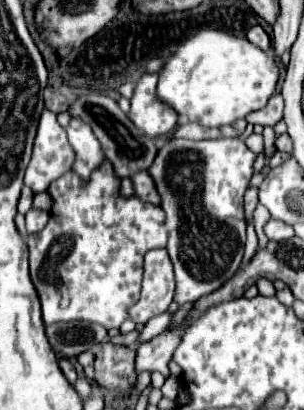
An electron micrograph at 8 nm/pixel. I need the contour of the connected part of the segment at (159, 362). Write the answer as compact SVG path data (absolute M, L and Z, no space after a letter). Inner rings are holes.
M186 321L172 329L172 331L164 331L162 335L154 337L148 343L142 343L136 351L136 375L140 375L142 371L160 371L164 377L170 375L168 371L168 361L172 359L174 347L178 345L178 335L182 333L182 327L186 325Z

